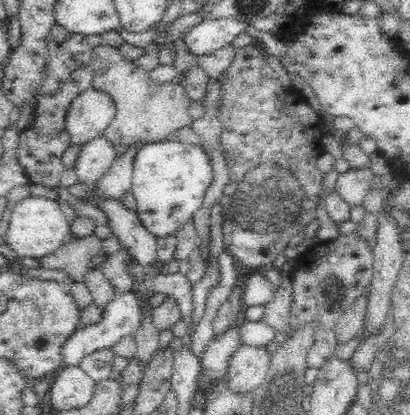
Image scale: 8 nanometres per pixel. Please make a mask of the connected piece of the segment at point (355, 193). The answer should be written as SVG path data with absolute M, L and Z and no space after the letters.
M368 168L349 169L339 175L334 191L351 206L362 206L364 196L372 189L371 181L374 176Z

